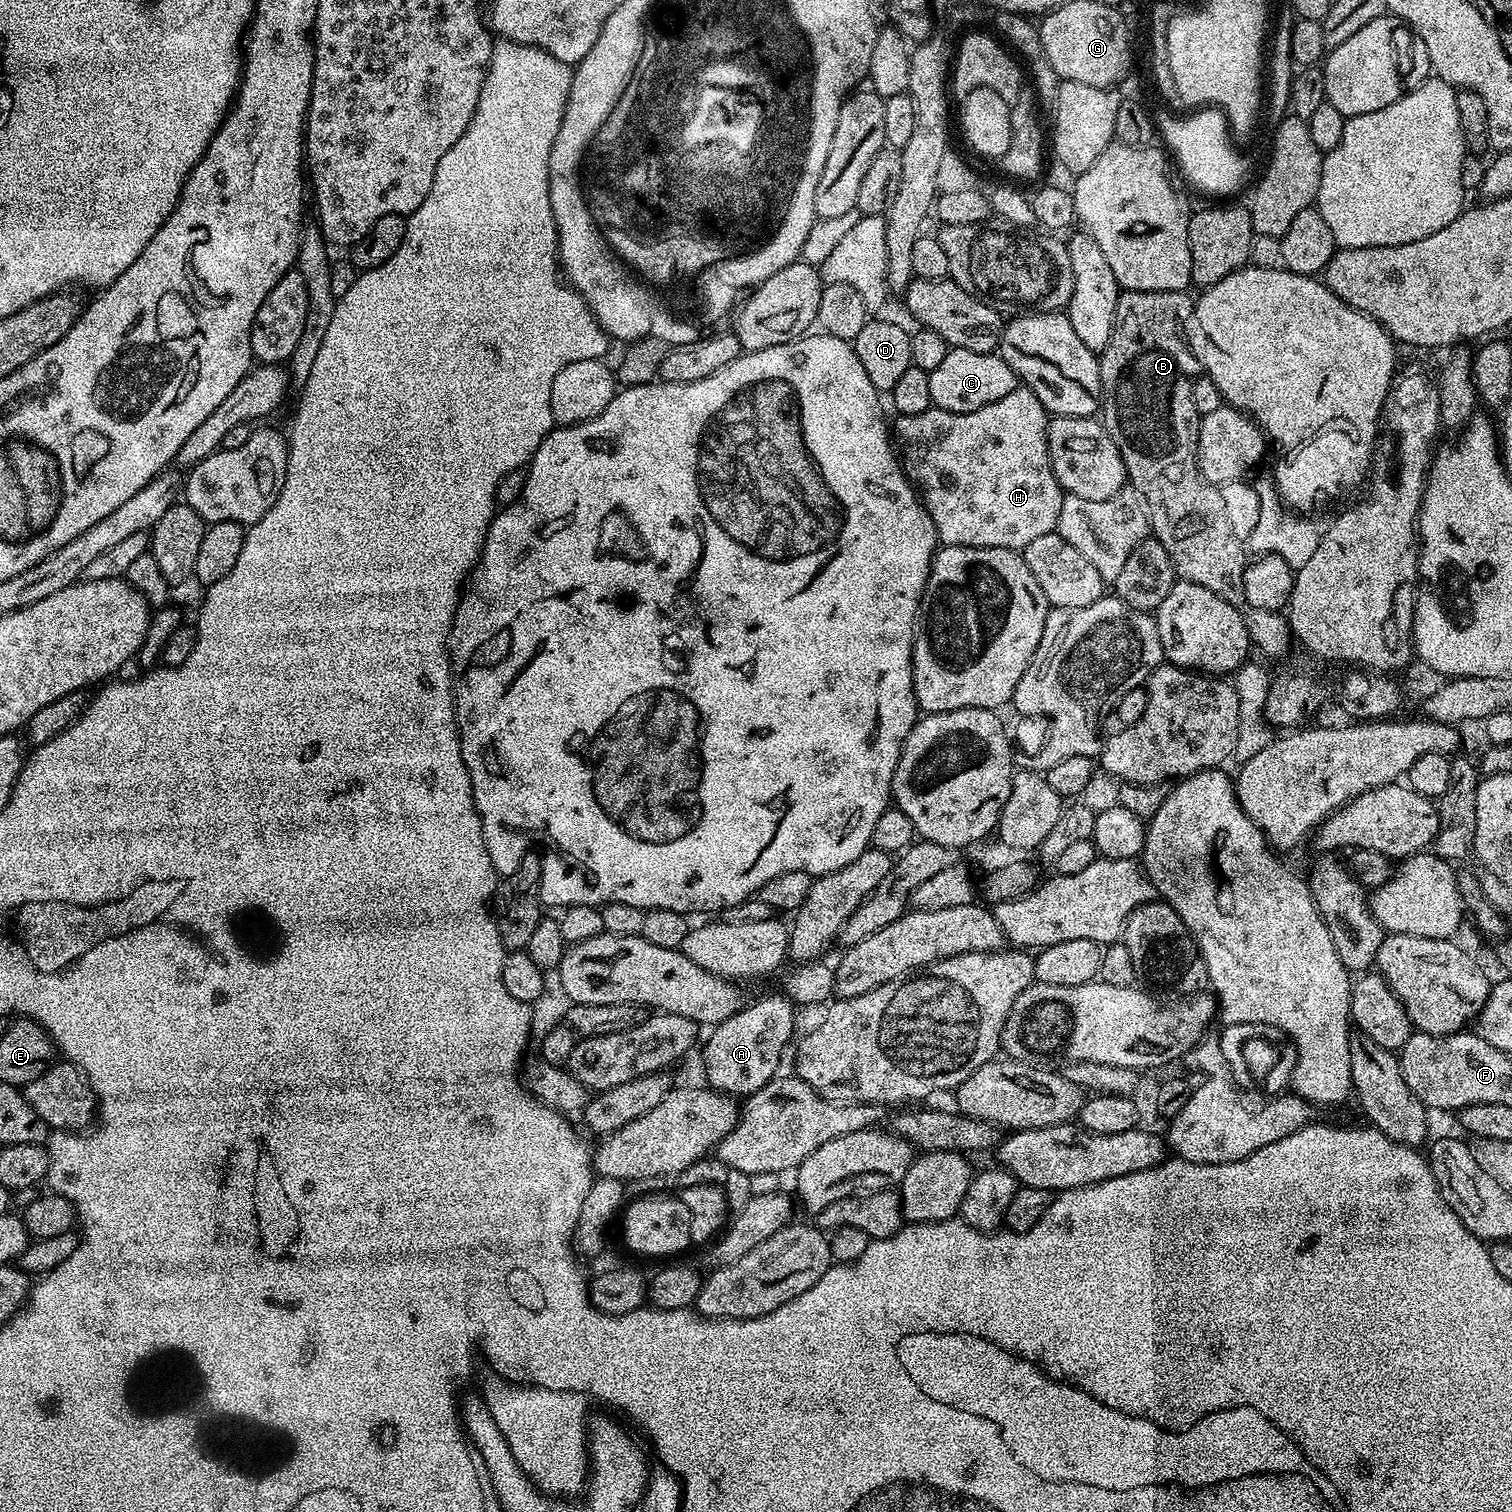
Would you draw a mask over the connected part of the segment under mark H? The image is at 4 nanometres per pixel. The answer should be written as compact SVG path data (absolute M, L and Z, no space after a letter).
M1017 386L1014 390L1010 390L1010 394L1006 394L1006 398L998 398L998 402L990 402L990 406L982 406L973 412L947 412L941 408L931 406L924 413L920 414L906 414L897 415L894 420L894 444L898 449L898 459L903 467L904 475L912 481L917 493L922 497L922 503L926 511L930 514L930 518L936 527L936 535L939 543L944 546L966 546L967 548L1011 548L1013 550L1023 550L1026 546L1030 546L1030 542L1034 542L1034 538L1039 538L1042 534L1050 534L1056 531L1056 523L1058 522L1058 514L1062 510L1062 502L1066 495L1063 488L1061 488L1058 478L1053 474L1050 466L1050 454L1048 453L1048 422L1050 414L1042 406L1042 402L1038 402L1036 395L1030 391L1029 388Z

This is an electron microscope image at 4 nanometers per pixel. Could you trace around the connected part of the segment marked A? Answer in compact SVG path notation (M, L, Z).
M783 994L764 996L757 1004L749 1003L738 1014L726 1018L726 1022L715 1025L708 1036L708 1045L704 1048L704 1072L708 1075L707 1087L723 1092L733 1098L747 1098L759 1088L766 1086L772 1077L781 1071L780 1059L784 1056L784 1047L791 1045L792 1027L796 1024L796 1012L791 1000Z

